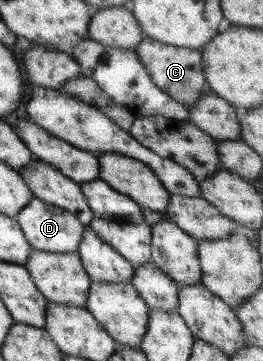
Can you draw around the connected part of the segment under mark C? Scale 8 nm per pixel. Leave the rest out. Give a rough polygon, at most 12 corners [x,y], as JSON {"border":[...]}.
{"border":[[144,36],[134,49],[156,88],[182,106],[211,89],[201,51]]}

